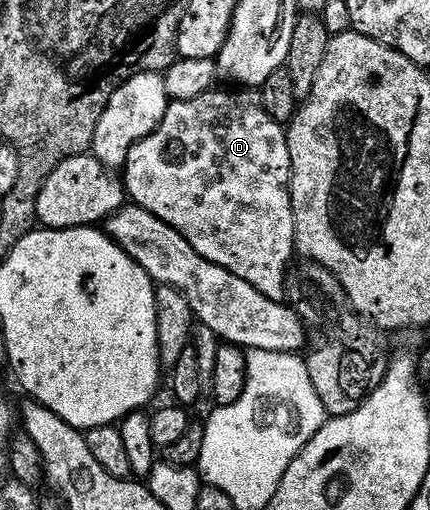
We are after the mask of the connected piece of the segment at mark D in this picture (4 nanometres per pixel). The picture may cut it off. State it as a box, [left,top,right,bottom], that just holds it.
[123,87,295,301]

